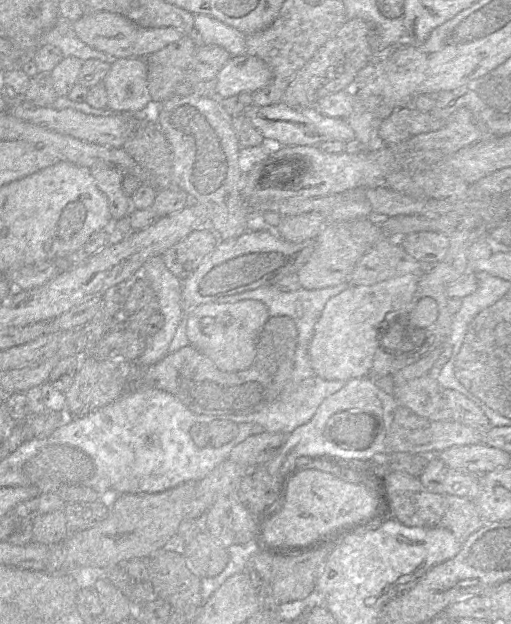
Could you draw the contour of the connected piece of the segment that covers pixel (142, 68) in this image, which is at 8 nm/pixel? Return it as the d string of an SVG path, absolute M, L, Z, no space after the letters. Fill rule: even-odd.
M145 58L113 59L102 83L107 92L107 108L112 113L151 113Z

